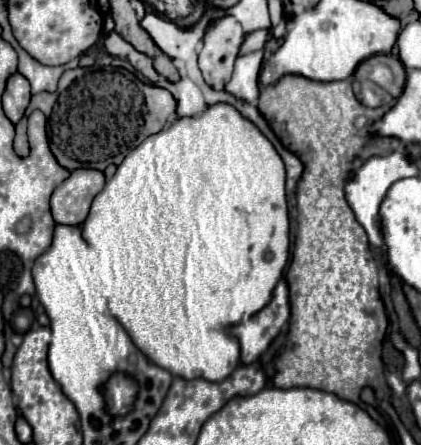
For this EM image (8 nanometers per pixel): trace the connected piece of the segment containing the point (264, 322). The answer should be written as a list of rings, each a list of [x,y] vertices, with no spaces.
[[[281,279],[273,289],[273,301],[255,313],[249,321],[241,325],[233,325],[231,333],[237,337],[241,347],[241,361],[249,365],[259,359],[259,355],[269,347],[269,343],[279,335],[281,327],[289,319],[289,297],[287,297],[287,283]]]

